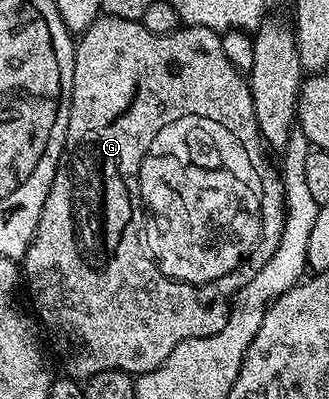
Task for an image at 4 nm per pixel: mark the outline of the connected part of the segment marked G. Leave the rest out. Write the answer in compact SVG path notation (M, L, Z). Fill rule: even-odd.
M100 16L96 18L94 24L88 30L84 30L82 34L78 35L75 44L75 63L73 64L73 92L71 93L71 107L69 108L69 128L67 129L67 139L63 145L63 157L59 160L59 168L53 176L53 184L45 196L45 204L41 208L41 220L35 229L35 241L27 250L26 256L21 259L21 274L25 279L25 290L27 286L28 292L31 293L31 302L35 305L35 310L39 313L39 318L43 321L48 336L51 337L51 346L59 353L59 362L63 365L62 373L64 375L76 380L86 380L94 374L100 374L106 370L124 370L125 373L132 376L148 374L150 370L157 369L169 357L173 348L177 348L177 344L181 344L190 338L213 336L217 332L221 332L221 328L225 328L225 324L229 320L229 316L223 316L223 312L225 312L223 302L225 300L213 300L213 304L211 304L211 298L219 298L219 296L229 298L229 292L233 292L233 288L239 290L245 288L245 284L249 284L249 280L253 280L253 276L257 276L257 272L261 272L261 268L265 268L265 260L269 260L273 256L273 252L277 252L277 244L281 244L283 222L287 216L287 202L280 171L276 167L275 170L271 167L271 162L267 159L266 153L268 154L268 151L265 149L263 137L259 135L259 129L257 128L257 116L253 112L253 96L251 95L248 79L240 74L239 69L233 64L229 64L229 56L225 56L225 52L221 48L221 37L216 31L200 26L184 25L168 34L154 34L143 26L142 21L134 22L133 20ZM185 112L203 114L203 120L219 122L217 126L221 126L223 130L227 130L231 134L231 138L235 140L235 144L241 150L241 156L245 156L247 174L251 178L255 178L257 202L259 202L261 216L263 216L263 224L261 224L261 232L259 232L259 240L257 240L259 244L257 244L257 250L253 252L253 256L249 260L249 266L245 266L243 272L235 272L235 278L229 276L227 280L219 282L213 290L205 290L203 296L197 296L197 298L195 298L193 290L189 290L185 286L179 286L179 288L175 286L177 282L195 284L193 280L167 276L157 266L157 262L149 262L137 250L135 228L131 228L131 226L127 228L121 214L117 214L117 218L113 220L113 212L129 212L131 214L131 206L129 206L129 200L127 200L129 194L127 194L125 188L127 188L129 182L133 184L137 162L139 162L141 154L147 154L147 144L153 144L153 136L157 136L157 130L163 124L167 124L169 120L173 120L173 118L177 118L179 114L185 114Z

